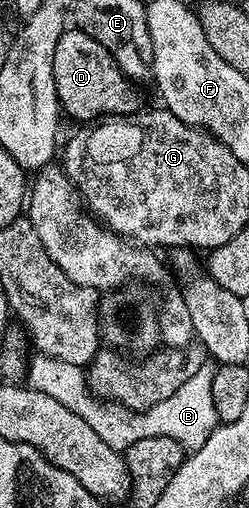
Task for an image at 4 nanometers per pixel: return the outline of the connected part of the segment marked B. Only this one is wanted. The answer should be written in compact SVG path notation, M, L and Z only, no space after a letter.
M41 353L39 355L33 356L33 361L30 360L26 365L26 374L28 373L28 378L26 378L26 384L30 388L36 388L38 391L44 391L47 395L50 395L51 398L58 399L59 403L62 403L63 406L68 407L70 411L74 412L76 415L80 415L82 419L86 420L90 423L91 430L95 432L103 440L105 443L110 443L110 447L114 447L115 449L119 449L121 451L127 450L128 446L134 444L138 439L146 439L147 437L169 437L170 439L174 439L181 445L185 451L191 451L193 449L197 449L198 447L202 447L202 443L206 443L206 439L214 430L216 430L216 426L218 424L218 420L216 418L216 413L214 409L214 402L211 395L211 379L213 370L211 368L205 367L198 371L198 375L193 375L191 379L186 379L186 383L182 383L182 387L178 387L178 391L174 391L174 395L170 395L168 399L162 399L157 405L152 405L149 409L143 411L137 411L135 409L127 409L125 405L115 404L107 399L101 399L92 392L92 390L88 386L88 378L86 376L85 370L81 368L81 366L75 365L74 363L64 363L62 359L56 359L51 357L50 355L46 355L45 353Z

